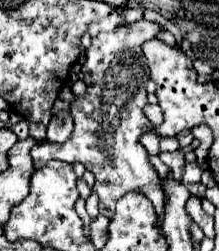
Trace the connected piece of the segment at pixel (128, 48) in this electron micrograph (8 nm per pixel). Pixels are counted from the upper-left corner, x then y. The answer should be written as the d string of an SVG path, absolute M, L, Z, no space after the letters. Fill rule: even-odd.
M142 18L92 38L92 46L86 50L86 62L82 66L88 88L86 94L76 98L70 106L70 114L74 118L74 130L70 138L64 144L40 142L30 152L34 168L46 166L46 162L54 158L69 164L79 162L92 170L96 176L94 190L100 196L100 214L108 218L114 216L114 206L126 192L138 190L154 204L160 216L158 224L162 224L164 192L156 170L148 162L148 152L140 144L140 136L152 128L152 122L144 114L144 106L148 104L146 82L150 80L150 74L148 64L144 62L142 44L156 38L160 30L160 24Z

